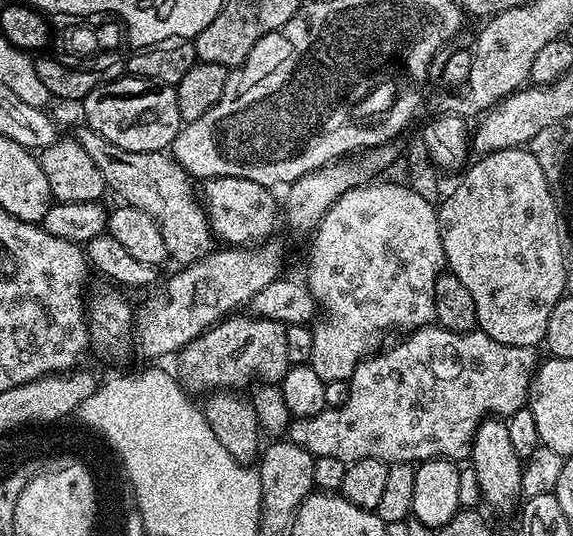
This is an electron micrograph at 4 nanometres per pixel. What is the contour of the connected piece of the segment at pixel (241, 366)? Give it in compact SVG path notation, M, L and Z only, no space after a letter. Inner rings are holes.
M247 313L232 314L230 317L216 323L214 327L204 331L202 335L199 335L193 341L189 341L189 345L181 348L177 353L177 358L174 360L174 362L176 361L175 367L173 366L174 374L177 376L179 384L181 384L184 391L188 393L196 393L195 391L210 393L224 389L247 389L256 381L278 384L289 366L289 352L285 350L286 332L287 327L284 324L272 319L260 319Z

